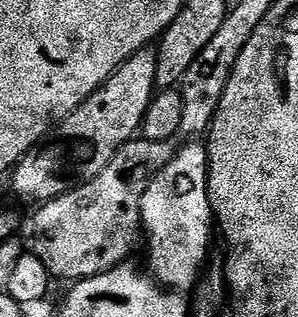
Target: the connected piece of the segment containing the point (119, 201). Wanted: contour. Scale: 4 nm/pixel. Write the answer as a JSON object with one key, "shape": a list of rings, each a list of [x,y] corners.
{"shape":[[[134,137],[130,143],[125,143],[119,149],[119,153],[115,153],[115,157],[107,165],[107,169],[103,169],[103,173],[99,173],[99,177],[95,177],[91,181],[87,181],[82,185],[82,187],[76,187],[74,191],[68,191],[65,195],[60,195],[55,197],[50,203],[42,203],[36,208],[37,211],[33,215],[33,247],[31,247],[32,254],[38,255],[42,261],[45,262],[46,267],[49,268],[50,276],[54,280],[57,279],[69,279],[68,281],[76,281],[79,279],[90,279],[96,275],[102,275],[107,273],[111,269],[122,266],[126,262],[125,259],[133,251],[133,246],[137,243],[137,231],[142,230],[141,226],[141,202],[143,197],[147,193],[147,189],[151,185],[151,181],[162,169],[169,164],[179,150],[178,144],[176,142],[170,141],[164,143],[163,141],[151,141],[150,139],[144,137]]]}

